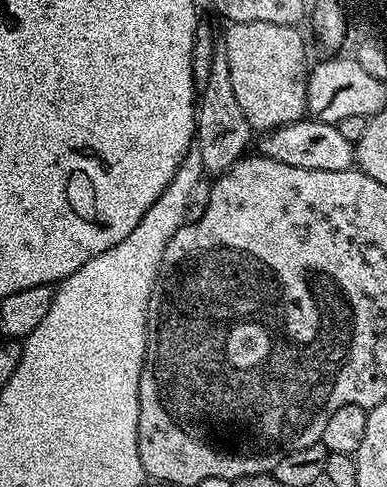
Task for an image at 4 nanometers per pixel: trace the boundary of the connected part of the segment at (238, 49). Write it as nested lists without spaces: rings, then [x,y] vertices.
[[[277,22],[228,23],[227,33],[221,36],[221,50],[229,58],[229,78],[233,82],[233,94],[245,114],[245,122],[256,133],[270,132],[283,124],[304,119],[307,110],[307,48],[303,36],[295,26],[277,26]]]

